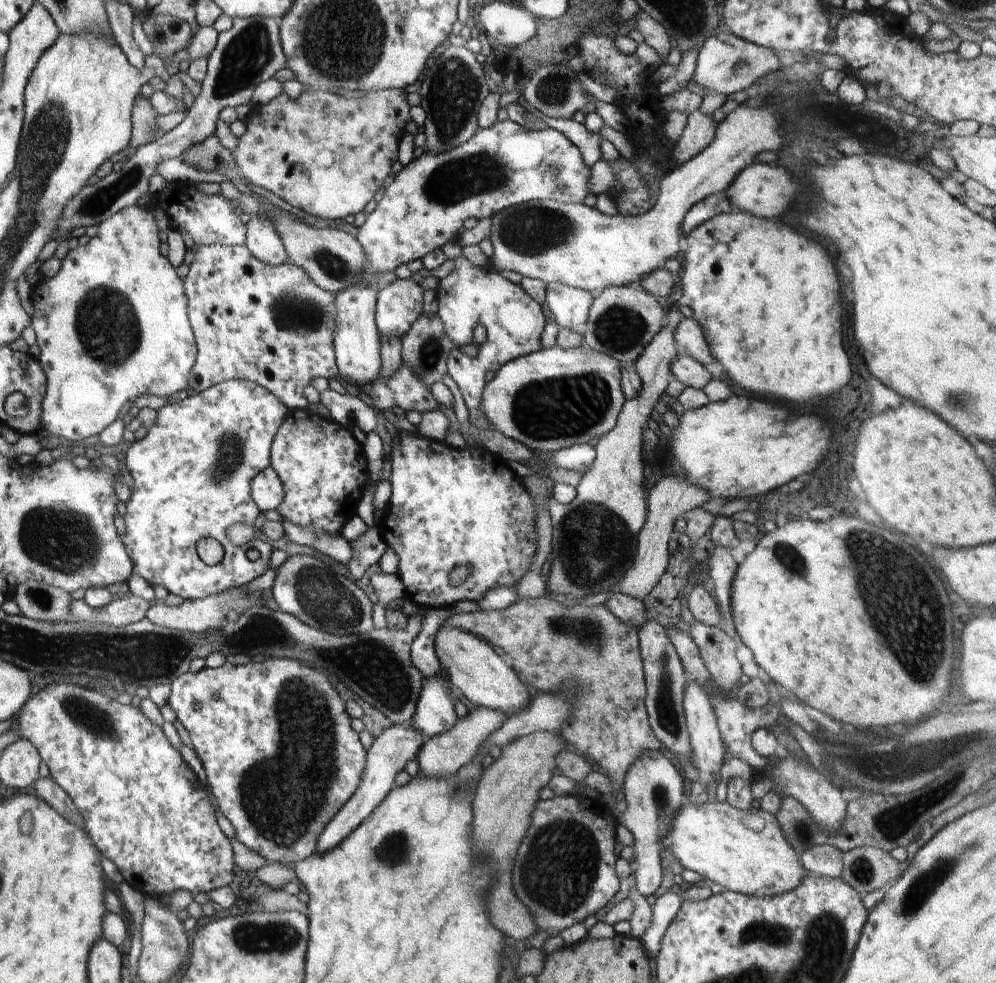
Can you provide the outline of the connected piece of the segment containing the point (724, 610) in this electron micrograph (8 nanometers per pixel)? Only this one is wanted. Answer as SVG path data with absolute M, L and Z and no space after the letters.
M716 546L714 552L709 554L706 563L708 564L709 576L716 589L714 594L720 602L718 608L722 618L722 628L737 638L732 626L731 589L738 565L732 558L730 550L720 546Z

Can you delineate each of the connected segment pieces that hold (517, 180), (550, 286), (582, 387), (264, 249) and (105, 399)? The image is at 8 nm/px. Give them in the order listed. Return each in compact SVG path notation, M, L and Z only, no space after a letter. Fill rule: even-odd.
M509 119L504 122L498 120L491 128L485 129L484 131L479 130L476 134L472 135L470 140L462 147L458 146L452 151L441 154L425 152L422 156L413 159L407 166L404 166L400 170L400 173L395 178L392 178L391 184L385 187L386 192L384 192L384 197L378 202L376 210L366 216L366 222L358 228L358 234L356 234L355 238L364 250L367 268L372 273L388 273L397 270L400 265L408 264L414 260L421 260L430 252L442 249L447 243L458 241L459 231L463 228L463 222L467 218L474 217L478 220L480 218L492 217L496 212L506 207L514 207L518 204L531 203L536 200L554 200L563 204L582 203L589 194L593 193L590 190L590 179L591 167L587 166L580 150L558 130L549 128L548 126L538 130L524 129Z
M548 283L545 287L545 303L552 311L556 325L580 334L595 298L596 295L588 290L561 283Z
M584 344L576 349L564 349L557 345L543 348L501 366L496 376L485 384L481 412L492 430L524 444L539 455L547 455L574 444L593 444L612 431L626 400L620 390L619 366L610 356L591 350Z
M265 216L245 219L247 234L245 246L248 251L263 264L273 266L288 262L282 240L276 233L273 223Z
M127 207L120 210L112 217L106 218L96 226L96 231L86 246L78 246L66 254L62 261L62 268L52 278L45 278L32 287L32 302L35 307L32 316L32 326L36 331L37 343L40 346L41 354L37 359L44 368L48 368L47 390L48 400L43 401L43 428L54 437L64 440L84 440L88 436L100 435L110 424L117 419L122 408L133 403L138 397L151 394L160 398L173 397L176 392L188 389L189 373L197 358L197 347L195 337L187 314L187 297L183 288L183 280L176 274L175 267L170 264L165 255L165 248L162 246L158 232L159 226L149 211L148 207Z

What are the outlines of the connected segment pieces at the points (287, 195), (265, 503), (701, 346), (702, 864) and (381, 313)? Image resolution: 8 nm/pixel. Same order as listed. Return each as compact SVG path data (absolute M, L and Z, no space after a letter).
M305 87L298 98L290 98L284 91L276 96L269 104L257 104L252 106L249 118L245 121L246 133L240 136L238 144L230 147L232 158L242 178L248 180L250 187L257 188L270 195L276 201L286 205L300 214L314 215L323 219L344 221L347 216L354 216L364 211L365 206L374 199L376 191L382 186L386 177L391 176L392 165L399 156L399 146L407 136L404 130L405 124L411 119L410 107L407 104L404 90L372 91L360 99L346 99L335 92L322 91Z
M272 466L260 472L251 483L252 499L261 512L278 509L285 493L280 478Z
M683 317L673 333L678 355L685 355L704 367L715 362L710 355L703 331L695 319Z
M712 800L704 804L688 802L688 806L682 804L666 838L666 849L684 869L705 876L733 892L772 897L797 888L804 879L806 869L785 840L777 819L772 814L763 814L766 826L756 832L744 826L744 816L748 816L748 813L727 801Z
M397 279L377 293L375 324L380 338L400 339L423 313L423 290L412 279Z

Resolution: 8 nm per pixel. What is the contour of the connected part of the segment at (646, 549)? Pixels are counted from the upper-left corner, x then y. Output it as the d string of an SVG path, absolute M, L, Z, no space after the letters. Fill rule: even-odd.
M662 476L647 493L648 515L644 527L639 535L639 546L634 567L619 583L619 590L630 597L643 601L652 592L662 579L669 565L668 542L674 532L675 521L689 511L702 508L703 504L712 499L712 496L697 488L685 479L674 476Z

